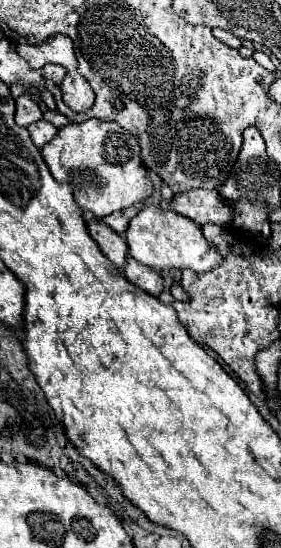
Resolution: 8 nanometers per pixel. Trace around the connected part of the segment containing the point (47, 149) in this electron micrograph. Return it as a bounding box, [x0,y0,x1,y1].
[41,119,153,217]

